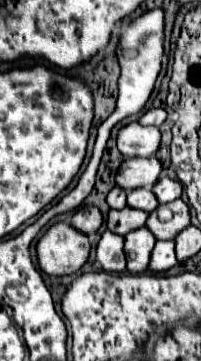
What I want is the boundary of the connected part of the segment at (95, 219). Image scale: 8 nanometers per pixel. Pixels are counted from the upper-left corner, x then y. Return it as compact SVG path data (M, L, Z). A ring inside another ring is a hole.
M82 206L74 214L72 224L84 234L94 234L102 226L102 212L96 206Z

